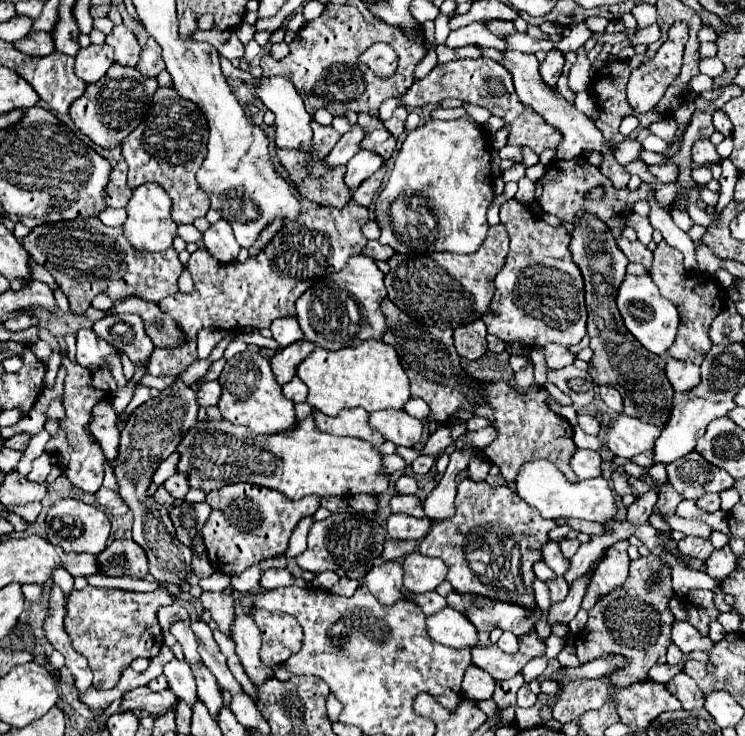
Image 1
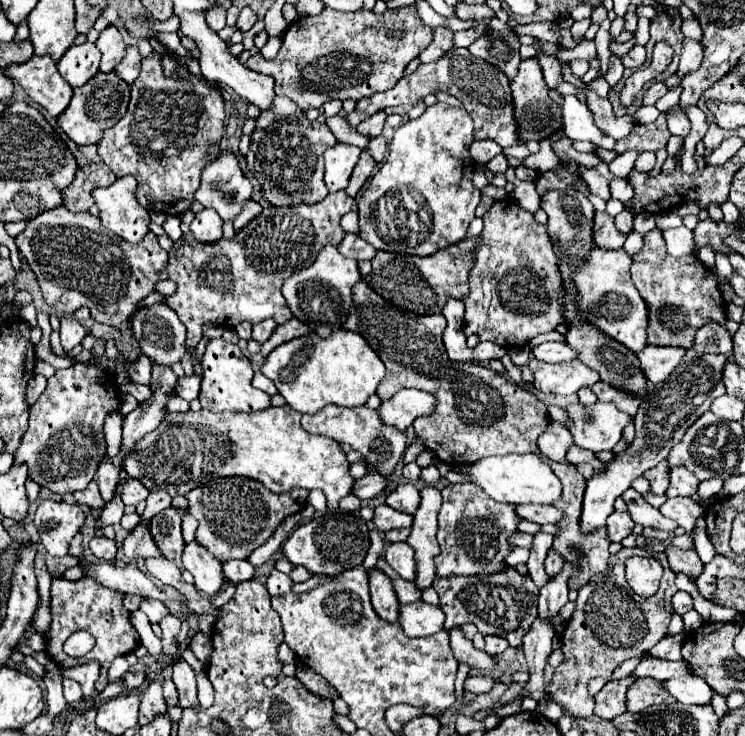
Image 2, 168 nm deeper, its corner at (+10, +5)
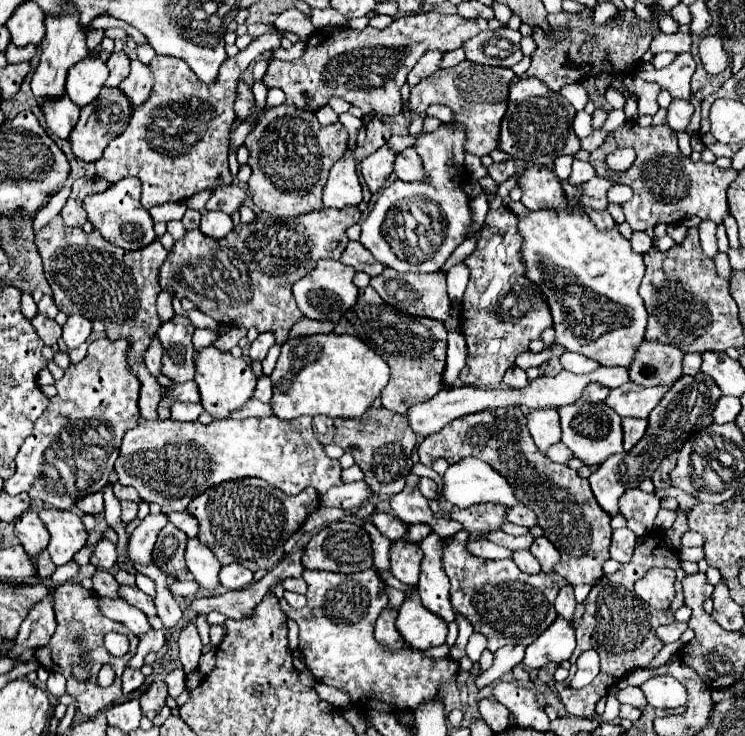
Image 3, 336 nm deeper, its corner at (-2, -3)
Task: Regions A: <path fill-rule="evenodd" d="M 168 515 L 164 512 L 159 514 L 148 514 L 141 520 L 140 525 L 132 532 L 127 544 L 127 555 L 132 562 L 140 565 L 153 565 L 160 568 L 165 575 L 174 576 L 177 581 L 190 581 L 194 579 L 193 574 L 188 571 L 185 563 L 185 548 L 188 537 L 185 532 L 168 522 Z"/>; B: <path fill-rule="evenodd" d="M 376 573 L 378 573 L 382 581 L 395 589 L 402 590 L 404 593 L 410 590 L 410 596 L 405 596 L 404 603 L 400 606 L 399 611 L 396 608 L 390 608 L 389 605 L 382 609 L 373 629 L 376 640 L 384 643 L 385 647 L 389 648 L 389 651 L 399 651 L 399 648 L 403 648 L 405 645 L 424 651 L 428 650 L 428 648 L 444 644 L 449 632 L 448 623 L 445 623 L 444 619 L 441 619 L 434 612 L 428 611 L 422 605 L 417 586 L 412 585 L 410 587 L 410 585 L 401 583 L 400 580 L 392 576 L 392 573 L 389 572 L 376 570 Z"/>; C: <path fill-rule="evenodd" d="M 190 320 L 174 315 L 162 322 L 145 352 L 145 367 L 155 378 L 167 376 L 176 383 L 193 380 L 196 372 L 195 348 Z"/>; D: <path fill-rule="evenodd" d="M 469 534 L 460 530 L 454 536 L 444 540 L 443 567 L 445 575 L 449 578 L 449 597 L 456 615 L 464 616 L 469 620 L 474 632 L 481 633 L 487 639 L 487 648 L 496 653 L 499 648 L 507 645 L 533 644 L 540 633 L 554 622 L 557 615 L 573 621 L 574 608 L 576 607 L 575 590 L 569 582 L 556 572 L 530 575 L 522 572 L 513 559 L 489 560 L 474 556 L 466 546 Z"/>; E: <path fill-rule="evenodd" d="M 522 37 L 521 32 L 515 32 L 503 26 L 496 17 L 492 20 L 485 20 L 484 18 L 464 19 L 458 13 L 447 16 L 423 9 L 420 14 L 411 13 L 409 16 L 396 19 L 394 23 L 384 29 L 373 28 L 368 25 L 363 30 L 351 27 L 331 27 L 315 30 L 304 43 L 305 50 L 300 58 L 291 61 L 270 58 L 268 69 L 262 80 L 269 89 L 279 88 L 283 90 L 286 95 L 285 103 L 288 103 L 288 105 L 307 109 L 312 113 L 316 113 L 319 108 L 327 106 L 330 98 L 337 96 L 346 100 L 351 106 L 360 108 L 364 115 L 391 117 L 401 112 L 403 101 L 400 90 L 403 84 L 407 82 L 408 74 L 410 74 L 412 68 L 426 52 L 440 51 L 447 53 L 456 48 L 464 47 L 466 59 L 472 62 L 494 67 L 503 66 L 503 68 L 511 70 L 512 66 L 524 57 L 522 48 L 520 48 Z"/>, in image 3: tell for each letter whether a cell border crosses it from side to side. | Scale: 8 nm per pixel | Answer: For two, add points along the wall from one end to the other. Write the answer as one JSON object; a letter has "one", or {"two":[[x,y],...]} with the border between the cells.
{"A":{"two":[[168,522],[157,534],[152,548],[152,558],[157,566]]},"B":{"two":[[398,611],[394,623],[396,630],[406,644]]},"C":{"two":[[157,335],[162,348],[160,370],[163,374]]},"D":{"two":[[568,583],[555,595],[554,609],[557,614]]},"E":{"two":[[503,26],[480,31],[475,36],[466,40],[463,46]]}}

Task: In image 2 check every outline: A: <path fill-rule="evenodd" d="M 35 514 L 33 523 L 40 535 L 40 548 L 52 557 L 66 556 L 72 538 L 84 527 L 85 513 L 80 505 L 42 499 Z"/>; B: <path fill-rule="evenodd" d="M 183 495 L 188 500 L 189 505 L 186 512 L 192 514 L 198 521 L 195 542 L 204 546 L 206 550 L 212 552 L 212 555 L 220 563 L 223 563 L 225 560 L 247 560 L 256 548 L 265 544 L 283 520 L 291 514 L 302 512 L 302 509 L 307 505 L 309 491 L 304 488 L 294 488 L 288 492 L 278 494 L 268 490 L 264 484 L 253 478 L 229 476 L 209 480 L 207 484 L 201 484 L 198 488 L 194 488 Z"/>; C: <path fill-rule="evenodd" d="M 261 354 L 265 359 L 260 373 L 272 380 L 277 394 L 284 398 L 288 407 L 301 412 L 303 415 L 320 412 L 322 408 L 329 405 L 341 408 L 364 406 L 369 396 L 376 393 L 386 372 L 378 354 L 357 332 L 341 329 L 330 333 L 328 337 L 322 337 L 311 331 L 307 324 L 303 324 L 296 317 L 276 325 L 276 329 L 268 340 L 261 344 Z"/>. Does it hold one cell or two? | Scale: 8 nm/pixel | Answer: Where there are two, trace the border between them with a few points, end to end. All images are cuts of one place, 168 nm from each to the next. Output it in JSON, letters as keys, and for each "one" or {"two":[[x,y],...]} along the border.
{"A":"one","B":"one","C":{"two":[[311,332],[281,342],[266,357]]}}

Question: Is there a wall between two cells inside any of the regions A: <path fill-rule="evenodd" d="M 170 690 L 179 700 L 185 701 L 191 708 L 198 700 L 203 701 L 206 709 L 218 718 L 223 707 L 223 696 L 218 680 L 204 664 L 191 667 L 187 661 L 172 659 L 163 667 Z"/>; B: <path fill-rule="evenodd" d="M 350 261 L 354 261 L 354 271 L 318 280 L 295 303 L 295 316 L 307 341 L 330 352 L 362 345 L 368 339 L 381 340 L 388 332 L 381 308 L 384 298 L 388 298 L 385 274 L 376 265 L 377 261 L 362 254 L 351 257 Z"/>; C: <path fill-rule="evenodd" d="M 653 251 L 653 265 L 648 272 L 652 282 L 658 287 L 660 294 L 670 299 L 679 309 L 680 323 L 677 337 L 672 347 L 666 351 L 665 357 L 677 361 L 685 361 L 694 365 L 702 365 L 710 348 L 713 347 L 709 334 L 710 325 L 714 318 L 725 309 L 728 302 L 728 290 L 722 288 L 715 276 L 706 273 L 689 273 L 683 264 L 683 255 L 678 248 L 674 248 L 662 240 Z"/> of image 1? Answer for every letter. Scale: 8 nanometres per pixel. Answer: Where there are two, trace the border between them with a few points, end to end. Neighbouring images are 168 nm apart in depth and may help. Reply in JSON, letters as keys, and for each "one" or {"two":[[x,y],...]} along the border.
{"A":{"two":[[193,667],[192,673],[199,699]]},"B":"one","C":"one"}

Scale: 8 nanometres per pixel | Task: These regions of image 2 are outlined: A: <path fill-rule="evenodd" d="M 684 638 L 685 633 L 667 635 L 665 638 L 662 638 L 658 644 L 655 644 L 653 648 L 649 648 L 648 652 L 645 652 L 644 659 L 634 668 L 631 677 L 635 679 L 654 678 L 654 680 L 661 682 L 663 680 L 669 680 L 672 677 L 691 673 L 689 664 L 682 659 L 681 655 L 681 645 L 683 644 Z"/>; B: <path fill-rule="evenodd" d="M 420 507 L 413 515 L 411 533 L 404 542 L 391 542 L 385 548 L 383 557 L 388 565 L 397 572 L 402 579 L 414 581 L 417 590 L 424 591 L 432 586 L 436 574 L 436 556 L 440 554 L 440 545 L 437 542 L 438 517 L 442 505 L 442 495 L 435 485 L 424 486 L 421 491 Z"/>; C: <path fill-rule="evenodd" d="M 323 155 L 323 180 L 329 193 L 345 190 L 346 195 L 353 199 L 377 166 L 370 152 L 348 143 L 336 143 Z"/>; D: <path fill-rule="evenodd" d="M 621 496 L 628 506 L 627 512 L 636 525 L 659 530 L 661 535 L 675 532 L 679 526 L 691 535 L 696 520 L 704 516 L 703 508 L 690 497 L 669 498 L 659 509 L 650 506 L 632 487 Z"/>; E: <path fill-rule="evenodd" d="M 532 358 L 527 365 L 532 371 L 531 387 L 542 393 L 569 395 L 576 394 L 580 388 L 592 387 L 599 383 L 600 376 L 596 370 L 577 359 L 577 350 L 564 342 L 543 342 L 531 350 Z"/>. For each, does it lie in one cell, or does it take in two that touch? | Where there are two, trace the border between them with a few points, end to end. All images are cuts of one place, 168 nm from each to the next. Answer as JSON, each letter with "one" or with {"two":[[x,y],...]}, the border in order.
{"A":{"two":[[644,656],[650,655],[654,658],[665,660],[683,659]]},"B":{"two":[[405,540],[412,548],[415,559],[415,575],[413,580]]},"C":{"two":[[362,150],[352,168],[345,189]]},"D":{"two":[[660,509],[659,511],[663,515],[673,519],[678,526]]},"E":{"two":[[532,358],[536,357],[548,363],[576,359]]}}

